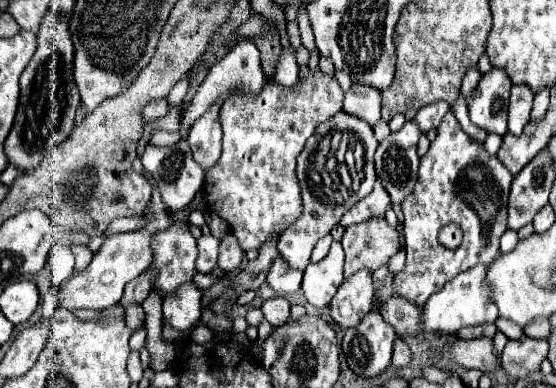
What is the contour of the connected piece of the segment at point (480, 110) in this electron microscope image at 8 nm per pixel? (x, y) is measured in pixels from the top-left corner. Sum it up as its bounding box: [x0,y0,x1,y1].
[467,67,511,135]

